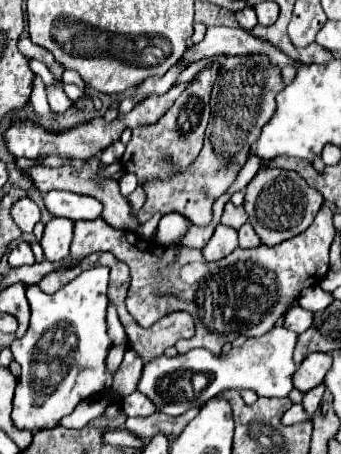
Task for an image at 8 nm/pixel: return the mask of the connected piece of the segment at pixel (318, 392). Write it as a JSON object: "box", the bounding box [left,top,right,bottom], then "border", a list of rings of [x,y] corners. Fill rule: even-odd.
{"box":[303,385,325,417],"border":[[[317,385],[315,389],[311,389],[311,391],[307,391],[307,393],[305,393],[303,407],[305,407],[305,411],[309,413],[309,417],[317,411],[317,407],[319,407],[319,403],[321,403],[321,397],[323,397],[323,393],[325,393],[325,387],[323,387],[323,385]]]}

